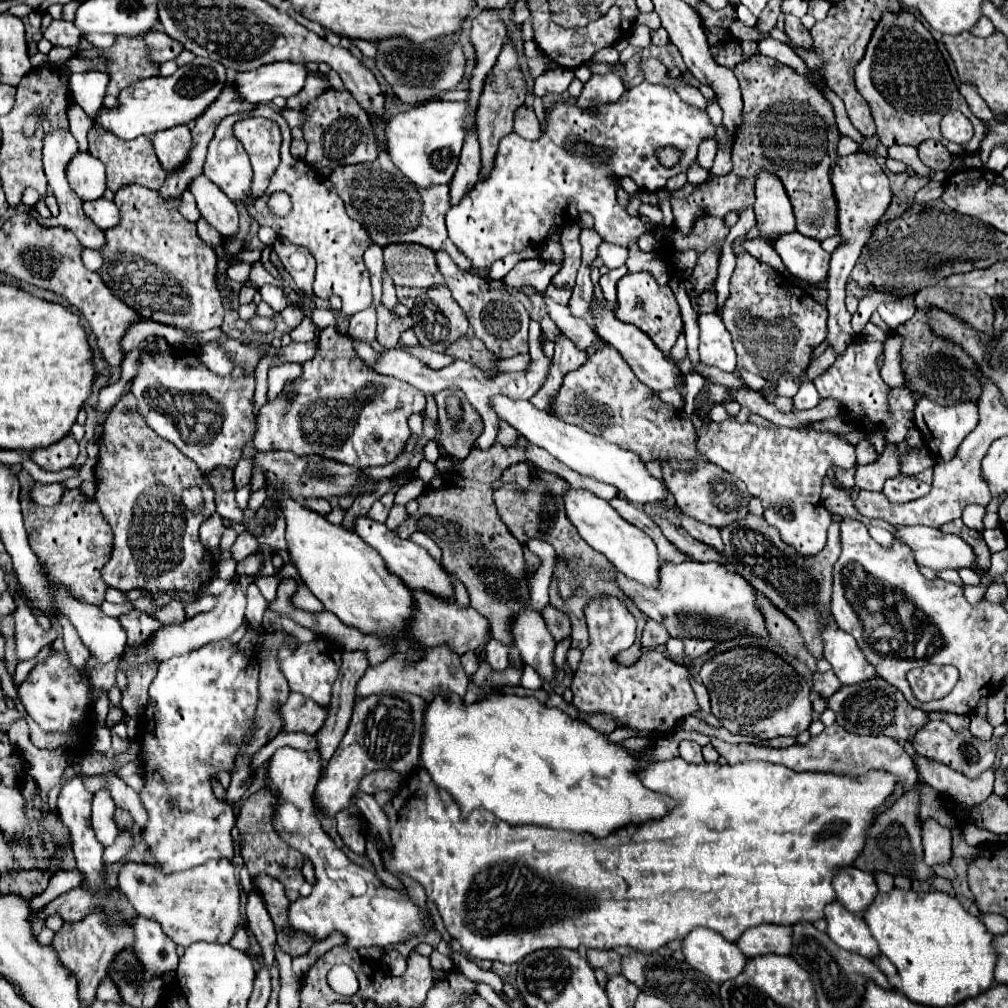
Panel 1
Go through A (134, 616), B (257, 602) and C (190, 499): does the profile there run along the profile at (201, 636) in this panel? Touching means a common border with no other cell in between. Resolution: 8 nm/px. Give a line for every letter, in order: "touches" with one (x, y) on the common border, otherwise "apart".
A: touches (147, 642)
B: touches (245, 608)
C: apart

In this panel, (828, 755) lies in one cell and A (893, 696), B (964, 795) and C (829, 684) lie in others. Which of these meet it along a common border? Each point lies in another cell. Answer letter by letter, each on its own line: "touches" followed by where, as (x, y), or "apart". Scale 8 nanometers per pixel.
A: touches (866, 735)
B: touches (915, 767)
C: apart

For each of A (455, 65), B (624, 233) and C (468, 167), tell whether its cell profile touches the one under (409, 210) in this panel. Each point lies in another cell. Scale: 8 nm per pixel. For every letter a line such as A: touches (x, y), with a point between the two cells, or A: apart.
A: apart
B: touches (453, 241)
C: touches (449, 194)

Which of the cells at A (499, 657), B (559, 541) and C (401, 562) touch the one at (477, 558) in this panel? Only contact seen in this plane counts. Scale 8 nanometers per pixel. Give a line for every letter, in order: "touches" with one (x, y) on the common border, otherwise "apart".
A: touches (505, 646)
B: touches (509, 530)
C: touches (400, 536)

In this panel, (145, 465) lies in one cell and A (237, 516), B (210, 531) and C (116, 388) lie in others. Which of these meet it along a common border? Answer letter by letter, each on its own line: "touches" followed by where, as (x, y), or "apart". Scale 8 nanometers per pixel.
A: touches (214, 502)
B: touches (198, 532)
C: touches (116, 402)

